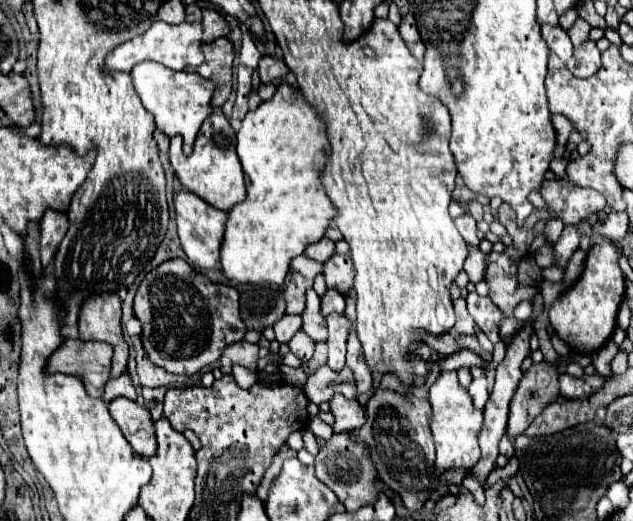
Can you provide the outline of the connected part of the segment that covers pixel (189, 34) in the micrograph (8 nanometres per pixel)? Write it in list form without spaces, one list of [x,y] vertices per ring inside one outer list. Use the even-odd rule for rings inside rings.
[[[154,23],[146,33],[140,37],[134,37],[132,41],[122,43],[106,57],[106,69],[110,71],[130,71],[140,61],[156,61],[162,63],[174,71],[182,69],[194,69],[202,63],[202,25],[200,23],[180,23],[180,25],[168,25],[168,23]]]

